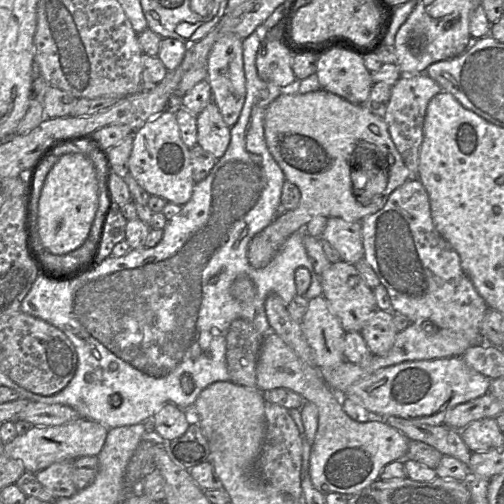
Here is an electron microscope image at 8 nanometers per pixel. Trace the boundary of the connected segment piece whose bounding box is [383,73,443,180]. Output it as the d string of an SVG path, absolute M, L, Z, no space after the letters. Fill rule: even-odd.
M426 73L402 75L391 87L391 97L383 120L408 169L408 180L419 180L419 152L423 141L426 109L429 101L441 91L441 86Z

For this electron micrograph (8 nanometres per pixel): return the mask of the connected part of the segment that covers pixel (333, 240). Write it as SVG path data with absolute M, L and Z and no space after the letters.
M329 217L321 237L338 251L345 262L354 265L364 257L361 222Z

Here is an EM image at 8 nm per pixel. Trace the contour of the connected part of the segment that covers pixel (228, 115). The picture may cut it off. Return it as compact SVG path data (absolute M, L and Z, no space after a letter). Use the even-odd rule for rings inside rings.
M222 36L213 45L206 64L207 80L224 122L232 127L237 122L246 96L242 40L237 36Z

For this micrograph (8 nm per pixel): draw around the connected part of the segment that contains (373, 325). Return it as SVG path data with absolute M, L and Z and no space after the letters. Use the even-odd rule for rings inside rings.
M376 309L360 331L373 355L385 355L393 347L398 333L391 310Z

